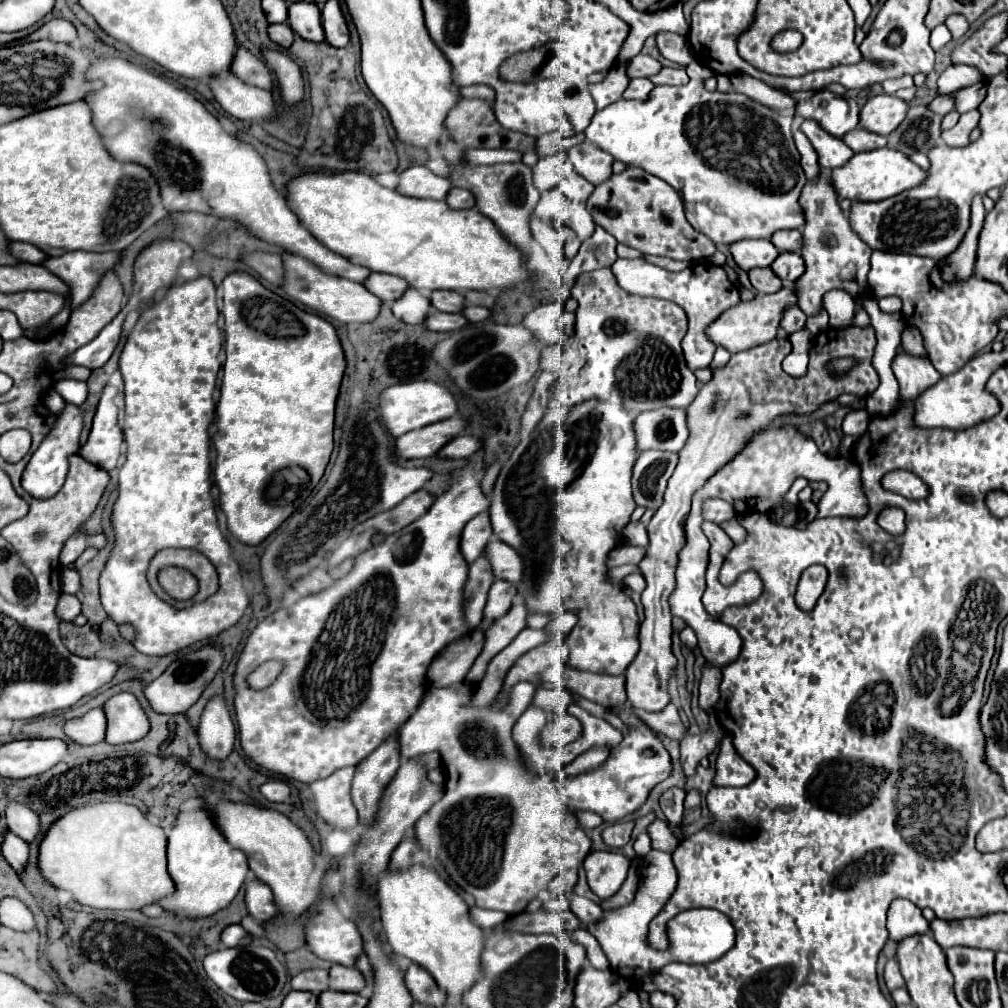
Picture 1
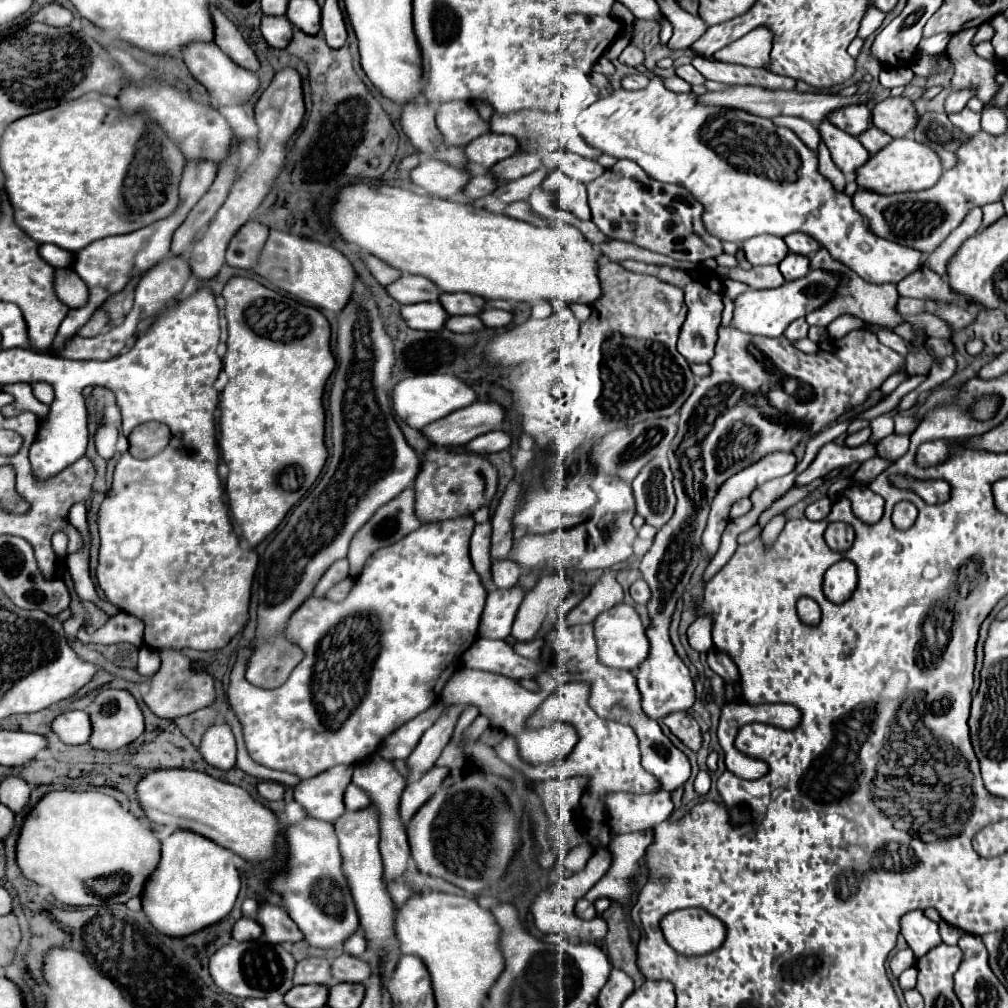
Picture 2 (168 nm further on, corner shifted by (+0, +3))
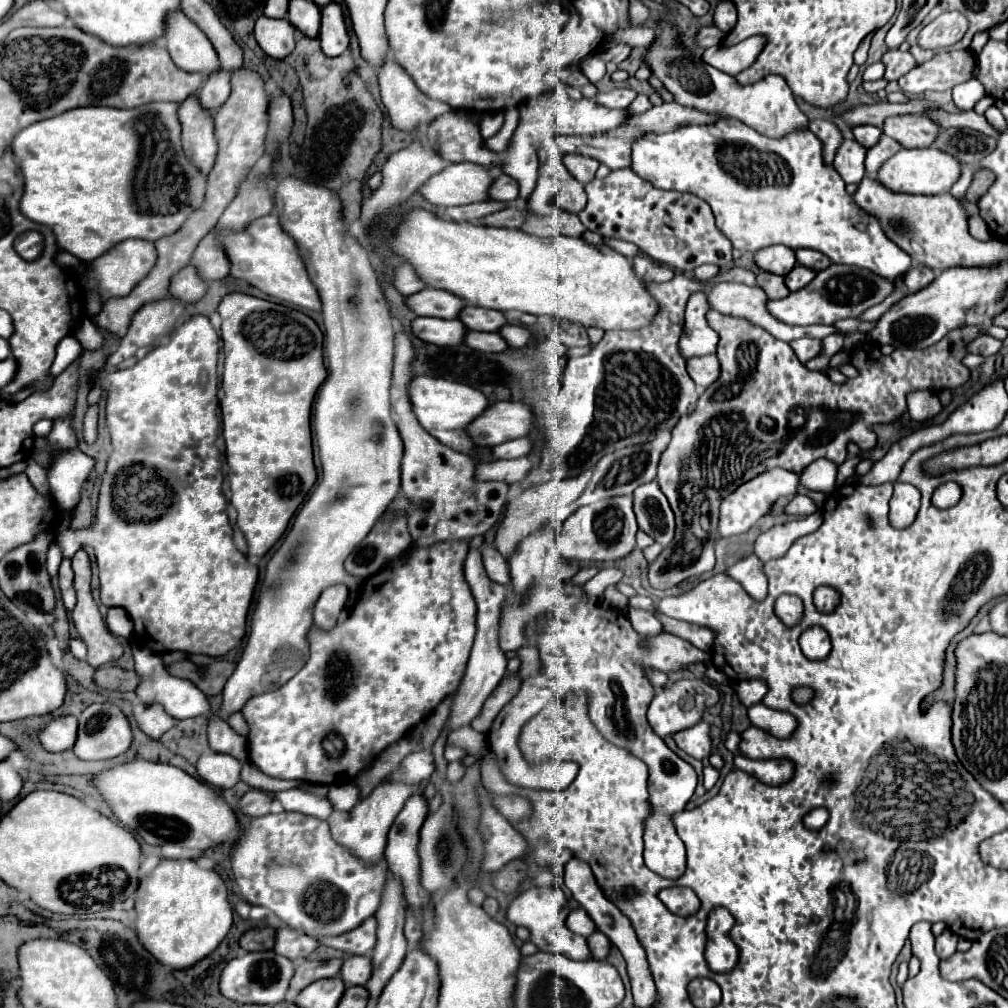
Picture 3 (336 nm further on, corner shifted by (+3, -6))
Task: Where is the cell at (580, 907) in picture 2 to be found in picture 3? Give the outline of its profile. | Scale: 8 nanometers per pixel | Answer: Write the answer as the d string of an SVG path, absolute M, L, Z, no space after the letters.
M585 910L571 912L567 918L567 928L571 928L571 932L584 937L590 936L596 930L593 920L589 918L589 914Z

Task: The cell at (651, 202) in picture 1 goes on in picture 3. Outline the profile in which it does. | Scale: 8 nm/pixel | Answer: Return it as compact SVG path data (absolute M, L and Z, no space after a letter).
M631 168L615 170L603 180L585 184L587 206L577 214L583 226L601 236L627 240L639 246L657 262L693 272L701 264L731 268L731 242L715 226L715 218L707 202L693 194L667 192L639 178Z

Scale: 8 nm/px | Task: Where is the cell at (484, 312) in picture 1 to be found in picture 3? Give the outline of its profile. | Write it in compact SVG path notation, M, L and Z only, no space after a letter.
M503 326L501 336L509 342L513 348L525 348L533 340L533 332L527 330L525 326Z

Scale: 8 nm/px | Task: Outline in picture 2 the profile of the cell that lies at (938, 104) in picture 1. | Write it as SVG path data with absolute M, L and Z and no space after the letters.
M964 29L956 35L952 35L948 43L950 61L954 65L954 77L952 77L952 91L960 89L972 89L976 97L986 103L994 97L998 83L994 81L996 69L992 61L982 59L974 53L970 41L974 37L976 29Z

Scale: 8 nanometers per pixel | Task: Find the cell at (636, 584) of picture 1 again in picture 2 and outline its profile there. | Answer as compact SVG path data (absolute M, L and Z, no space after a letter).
M638 577L638 579L632 583L632 587L630 587L630 595L632 595L632 599L634 599L636 603L646 603L646 601L650 599L648 583L646 583L642 577Z

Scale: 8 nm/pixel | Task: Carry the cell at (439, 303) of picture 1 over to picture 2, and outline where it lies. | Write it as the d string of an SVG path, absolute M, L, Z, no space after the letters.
M440 293L438 301L448 315L478 315L484 309L484 299L470 293Z

